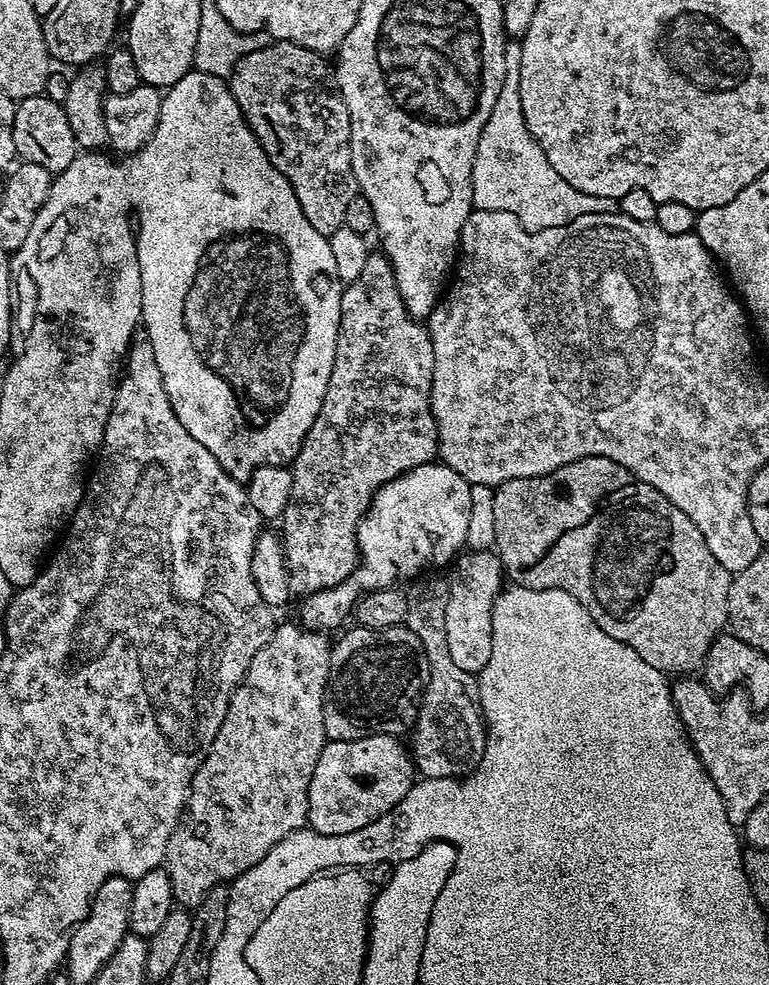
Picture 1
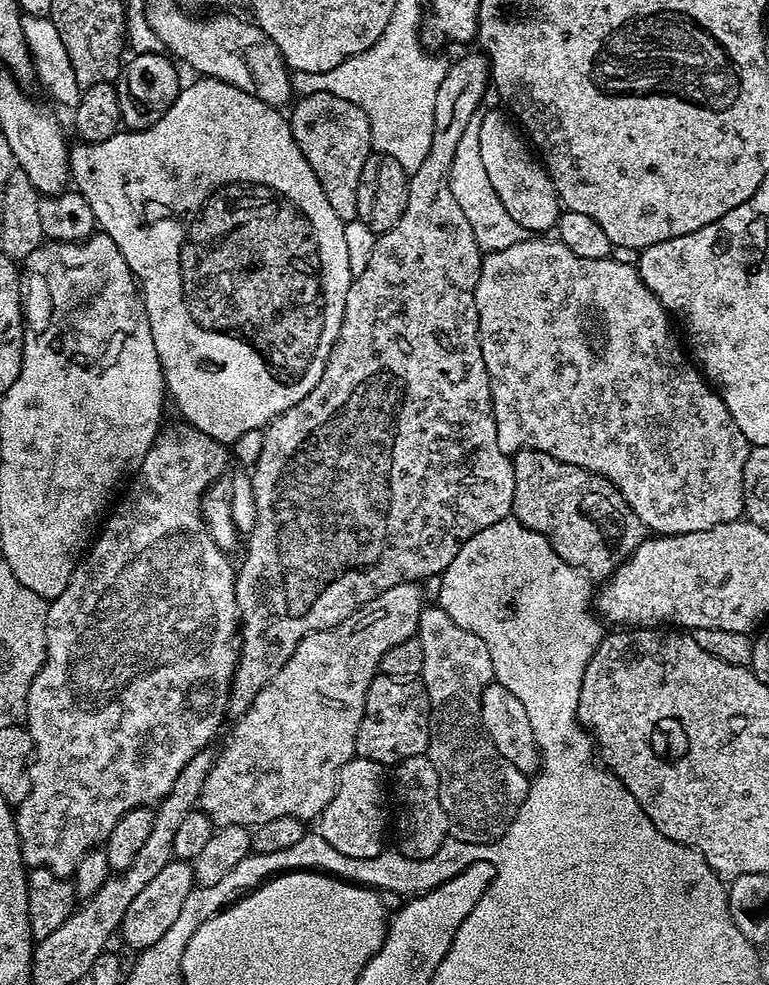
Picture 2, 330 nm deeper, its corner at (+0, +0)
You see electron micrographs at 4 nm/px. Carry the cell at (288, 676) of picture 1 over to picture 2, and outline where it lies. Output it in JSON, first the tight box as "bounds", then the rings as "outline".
{"bounds":[199,583,426,830],"outline":[[[415,583],[390,586],[370,602],[366,602],[350,618],[338,626],[321,632],[312,632],[290,654],[286,666],[258,690],[254,702],[235,721],[232,733],[224,740],[220,753],[215,753],[210,774],[202,782],[199,811],[205,812],[216,828],[242,826],[249,830],[257,824],[290,815],[303,822],[315,821],[324,813],[324,807],[334,798],[340,768],[356,756],[358,726],[366,706],[366,690],[378,675],[382,654],[398,642],[417,635],[420,612],[426,600],[420,597]]]}

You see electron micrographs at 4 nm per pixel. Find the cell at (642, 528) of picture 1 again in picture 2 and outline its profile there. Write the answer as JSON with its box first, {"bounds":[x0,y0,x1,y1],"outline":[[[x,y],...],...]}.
{"bounds":[512,448,646,581],"outline":[[[521,448],[515,453],[512,465],[514,519],[545,536],[558,558],[580,569],[593,581],[607,580],[646,539],[646,529],[638,514],[630,510],[626,498],[622,498],[606,478],[529,448]]]}

